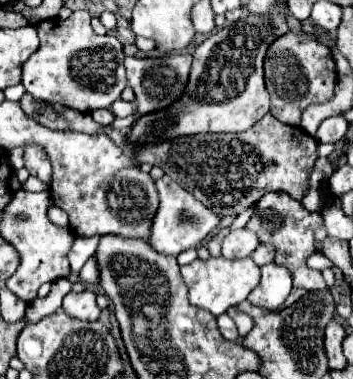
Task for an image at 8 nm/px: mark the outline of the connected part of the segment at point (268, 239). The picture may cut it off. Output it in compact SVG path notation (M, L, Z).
M269 191L253 205L253 215L247 221L245 229L253 231L263 245L275 247L275 263L283 265L293 275L293 287L301 287L307 291L325 289L325 279L319 271L307 267L307 257L315 253L315 231L321 227L321 213L307 211L299 201L289 197L285 191Z

